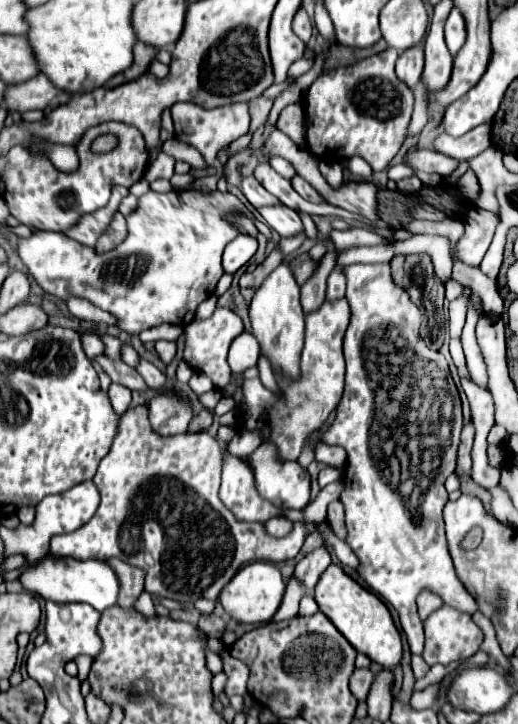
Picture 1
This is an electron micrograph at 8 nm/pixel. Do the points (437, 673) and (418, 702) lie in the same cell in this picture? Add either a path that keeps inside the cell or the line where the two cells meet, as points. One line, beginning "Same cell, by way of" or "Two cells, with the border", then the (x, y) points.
Two cells, with the border (414, 691), (424, 690), (427, 686), (430, 686), (432, 683), (441, 683)

